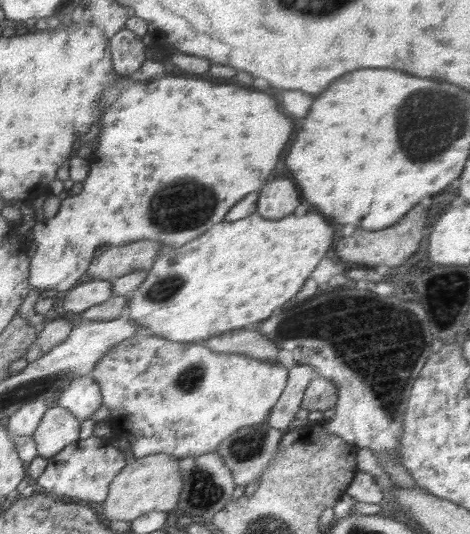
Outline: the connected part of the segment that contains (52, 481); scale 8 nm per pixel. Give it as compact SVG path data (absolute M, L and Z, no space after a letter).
M108 442L107 445L101 448L103 454L87 454L87 448L71 445L57 456L51 457L47 471L35 483L37 489L53 496L69 496L86 503L104 503L110 495L111 487L117 476L129 466L129 458L121 448Z

